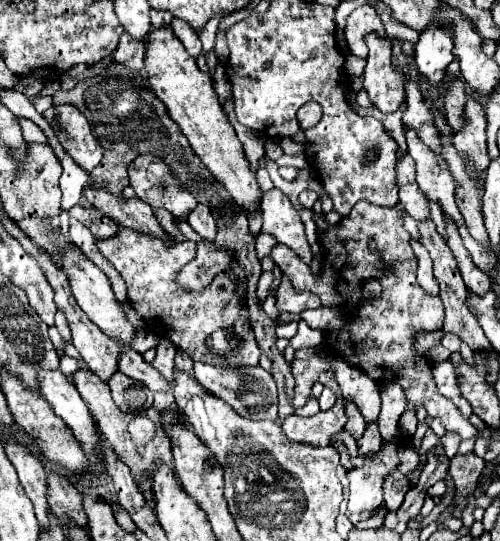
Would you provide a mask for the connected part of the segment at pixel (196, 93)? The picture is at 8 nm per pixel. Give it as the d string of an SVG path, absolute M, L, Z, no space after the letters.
M170 27L152 31L152 37L148 37L144 63L146 63L144 75L148 77L152 91L164 101L164 105L168 107L168 115L172 117L172 121L180 125L194 153L212 171L212 175L224 185L224 189L240 209L248 213L256 213L260 209L260 201L264 193L258 187L256 173L252 173L250 169L250 163L244 155L240 139L236 137L236 131L230 125L226 111L218 101L210 75L198 69L196 59L188 55L188 51L180 43L180 39L172 33Z

